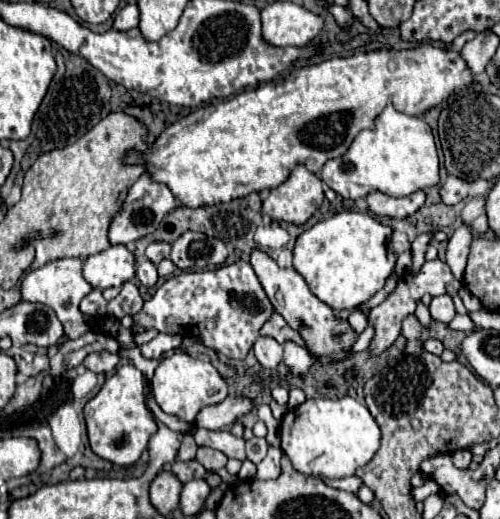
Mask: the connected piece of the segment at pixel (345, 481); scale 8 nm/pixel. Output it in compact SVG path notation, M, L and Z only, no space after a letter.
M355 475L351 477L343 477L343 479L329 479L329 477L319 477L321 481L325 481L329 487L335 487L335 489L343 489L343 491L351 491L351 493L357 493L357 489L363 485L363 481Z

